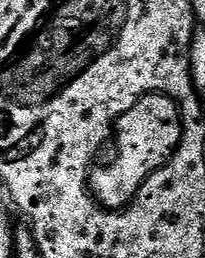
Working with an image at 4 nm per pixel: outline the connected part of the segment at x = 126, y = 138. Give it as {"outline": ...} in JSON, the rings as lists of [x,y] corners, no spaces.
{"outline":[[[145,95],[130,104],[115,124],[113,161],[107,165],[100,164],[90,172],[89,186],[94,199],[109,210],[128,206],[149,176],[169,163],[181,137],[181,114],[177,103],[168,95]]]}

